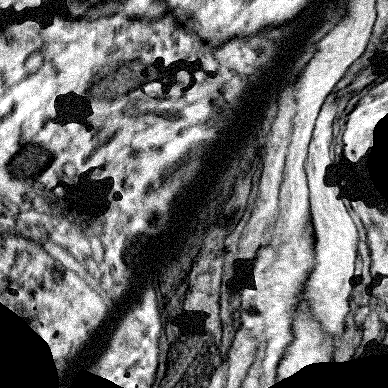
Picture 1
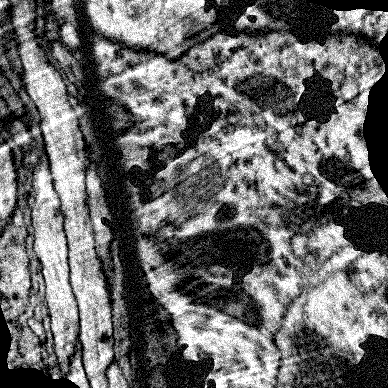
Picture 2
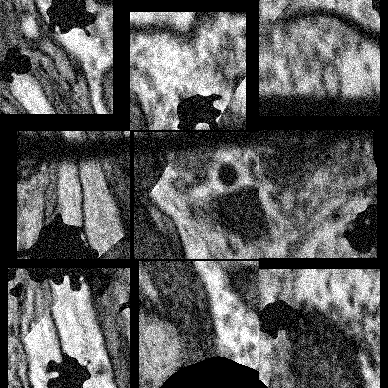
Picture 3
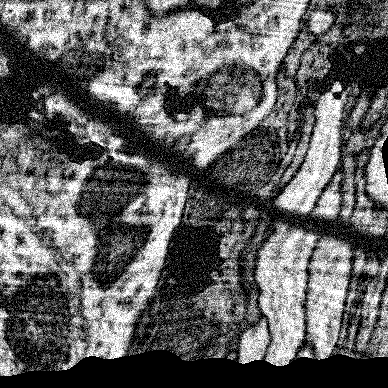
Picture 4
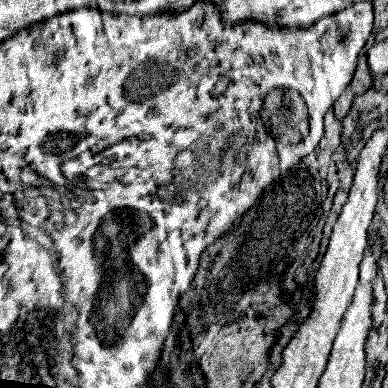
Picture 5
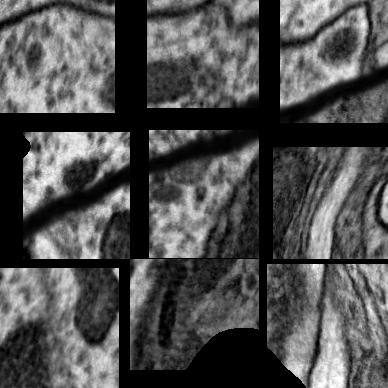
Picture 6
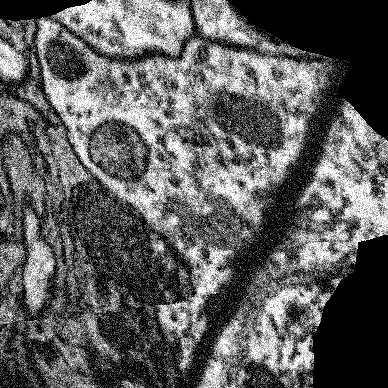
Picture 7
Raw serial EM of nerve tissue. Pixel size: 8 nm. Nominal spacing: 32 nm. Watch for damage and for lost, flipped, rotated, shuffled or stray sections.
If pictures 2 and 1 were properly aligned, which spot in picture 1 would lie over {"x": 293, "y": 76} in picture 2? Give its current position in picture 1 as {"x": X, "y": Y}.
{"x": 98, "y": 57}

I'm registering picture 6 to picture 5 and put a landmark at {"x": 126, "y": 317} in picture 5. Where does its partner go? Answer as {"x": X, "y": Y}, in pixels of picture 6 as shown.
{"x": 109, "y": 312}

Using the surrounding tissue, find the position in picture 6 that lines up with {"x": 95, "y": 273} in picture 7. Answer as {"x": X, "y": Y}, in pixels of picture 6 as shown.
{"x": 284, "y": 239}

